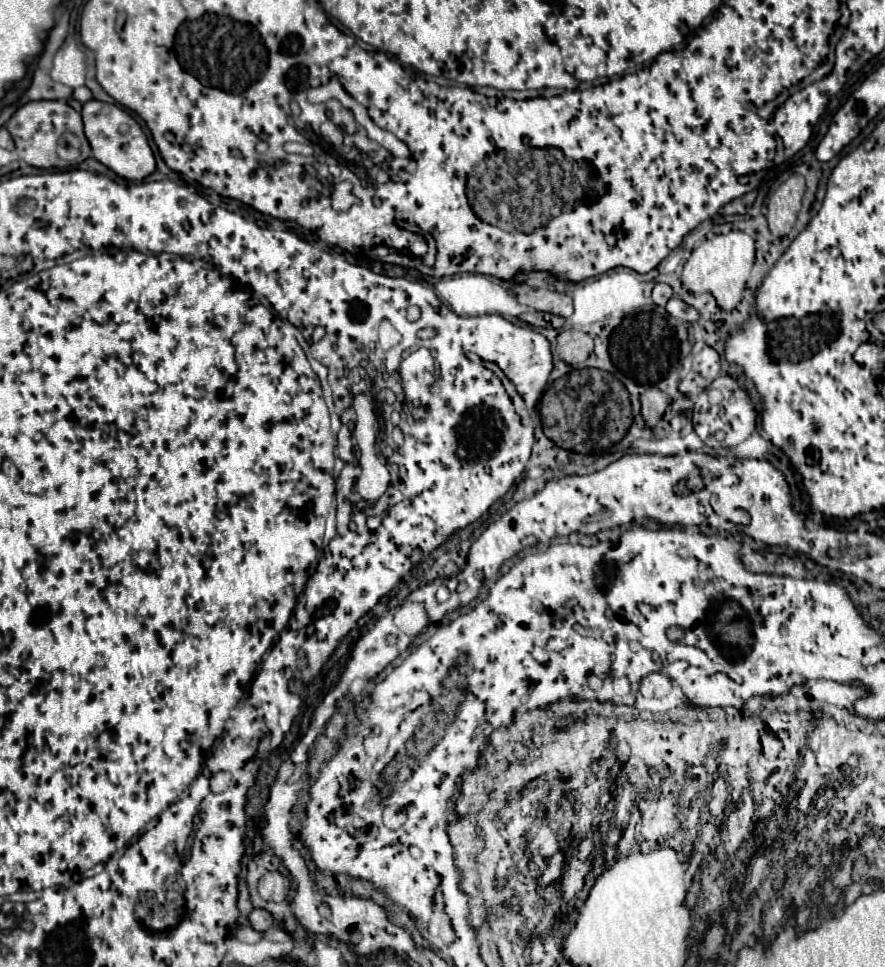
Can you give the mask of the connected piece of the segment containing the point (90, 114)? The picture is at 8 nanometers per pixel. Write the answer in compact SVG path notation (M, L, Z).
M90 100L82 106L82 120L84 120L84 134L90 142L92 156L110 168L114 174L126 180L144 180L148 174L156 170L156 160L150 150L148 138L142 132L140 124L120 106L106 104L100 100Z

